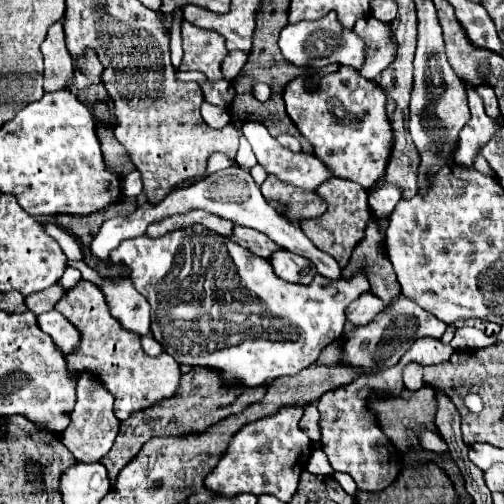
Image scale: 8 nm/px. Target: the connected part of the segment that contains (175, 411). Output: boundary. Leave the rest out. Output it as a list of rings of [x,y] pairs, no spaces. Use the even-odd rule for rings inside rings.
[[[192,368],[190,372],[182,374],[176,396],[170,400],[164,400],[160,404],[154,404],[152,408],[144,408],[140,412],[134,412],[126,422],[120,424],[120,434],[116,436],[116,442],[108,456],[104,456],[104,466],[108,468],[110,486],[116,486],[116,476],[124,464],[136,458],[140,448],[156,438],[156,436],[186,436],[186,434],[200,434],[206,432],[212,424],[218,420],[242,412],[248,404],[254,400],[264,398],[266,388],[244,388],[244,386],[224,386],[220,382],[220,376],[216,372],[208,372],[206,368]]]

